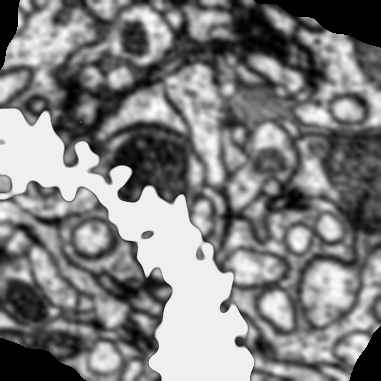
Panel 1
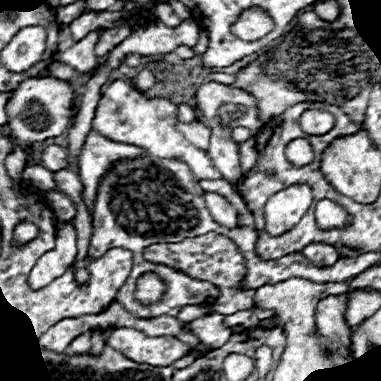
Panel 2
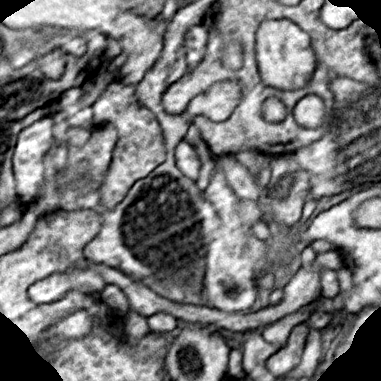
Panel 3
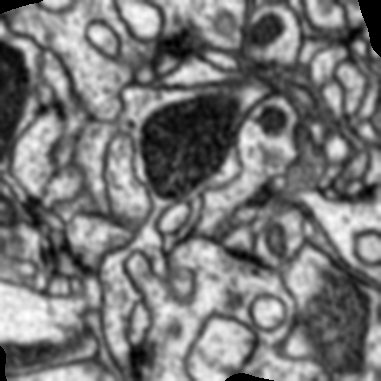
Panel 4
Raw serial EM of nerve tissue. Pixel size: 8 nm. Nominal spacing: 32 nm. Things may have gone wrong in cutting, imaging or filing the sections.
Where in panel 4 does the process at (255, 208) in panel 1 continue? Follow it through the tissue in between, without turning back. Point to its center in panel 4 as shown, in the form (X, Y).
(240, 241)

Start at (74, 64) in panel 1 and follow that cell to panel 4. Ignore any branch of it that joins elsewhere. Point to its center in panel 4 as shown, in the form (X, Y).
(275, 33)

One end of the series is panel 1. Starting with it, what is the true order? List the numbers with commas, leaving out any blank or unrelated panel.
1, 2, 3, 4

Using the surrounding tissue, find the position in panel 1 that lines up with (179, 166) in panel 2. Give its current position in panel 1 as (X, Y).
(200, 161)

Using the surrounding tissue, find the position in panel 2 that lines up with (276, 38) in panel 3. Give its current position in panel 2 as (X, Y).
(363, 180)

